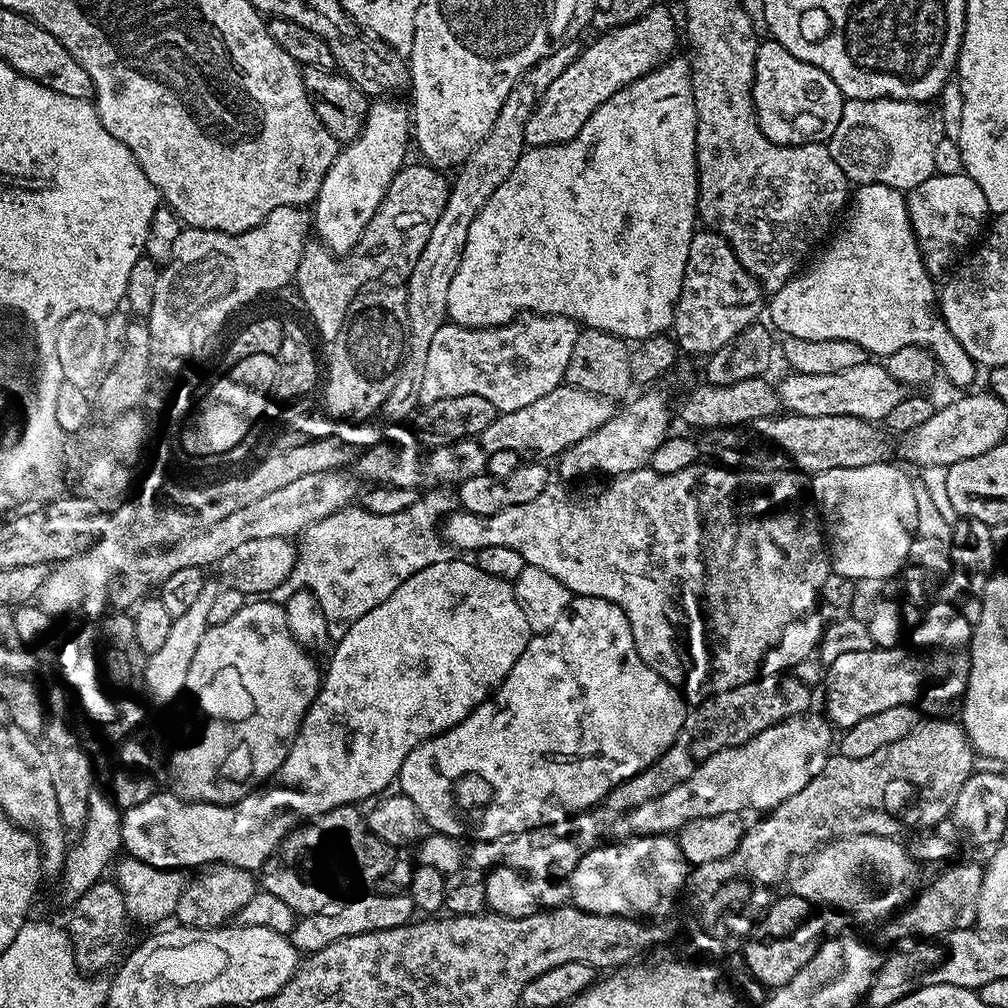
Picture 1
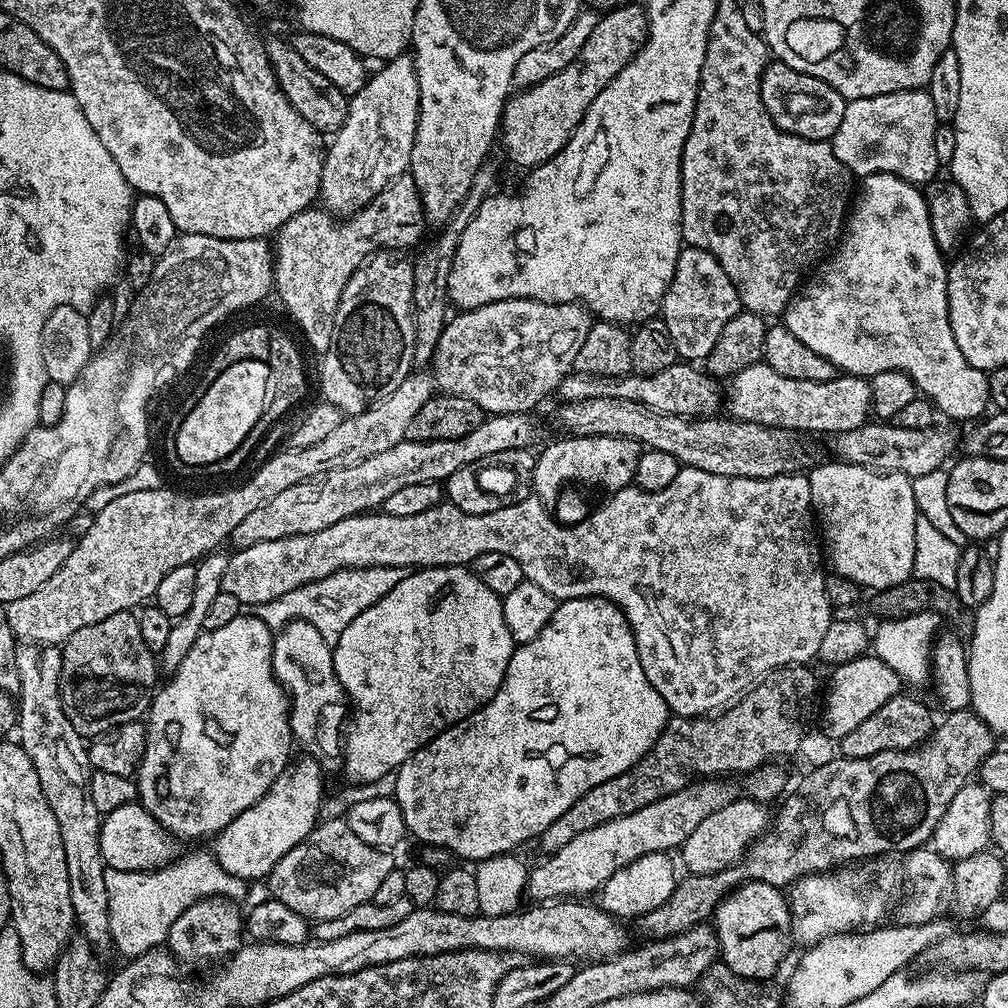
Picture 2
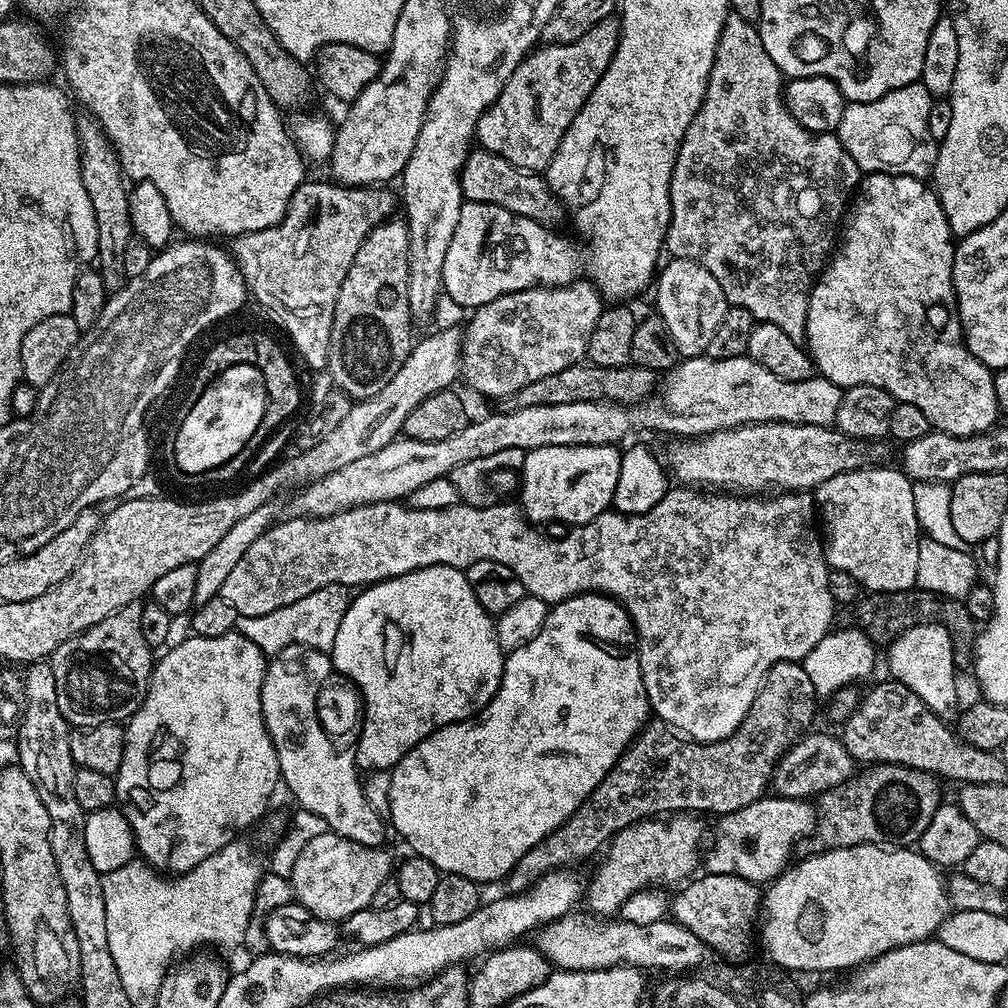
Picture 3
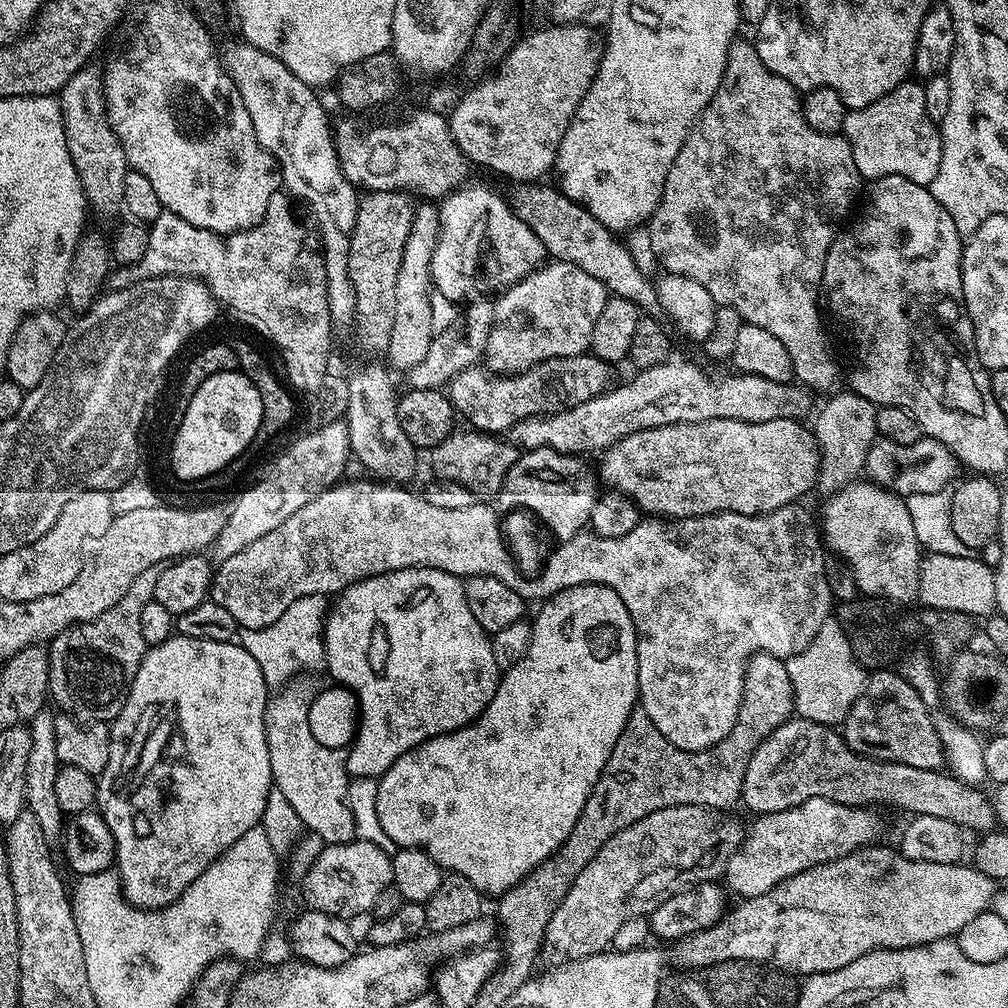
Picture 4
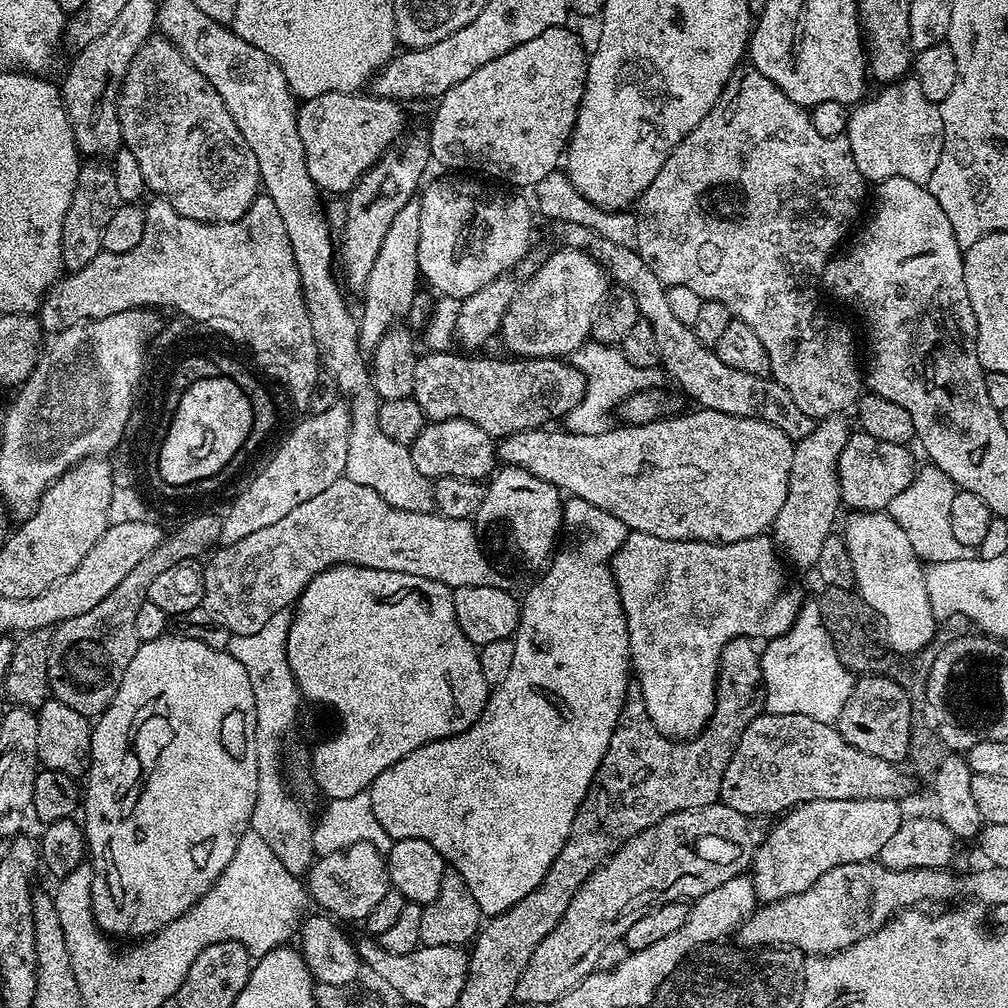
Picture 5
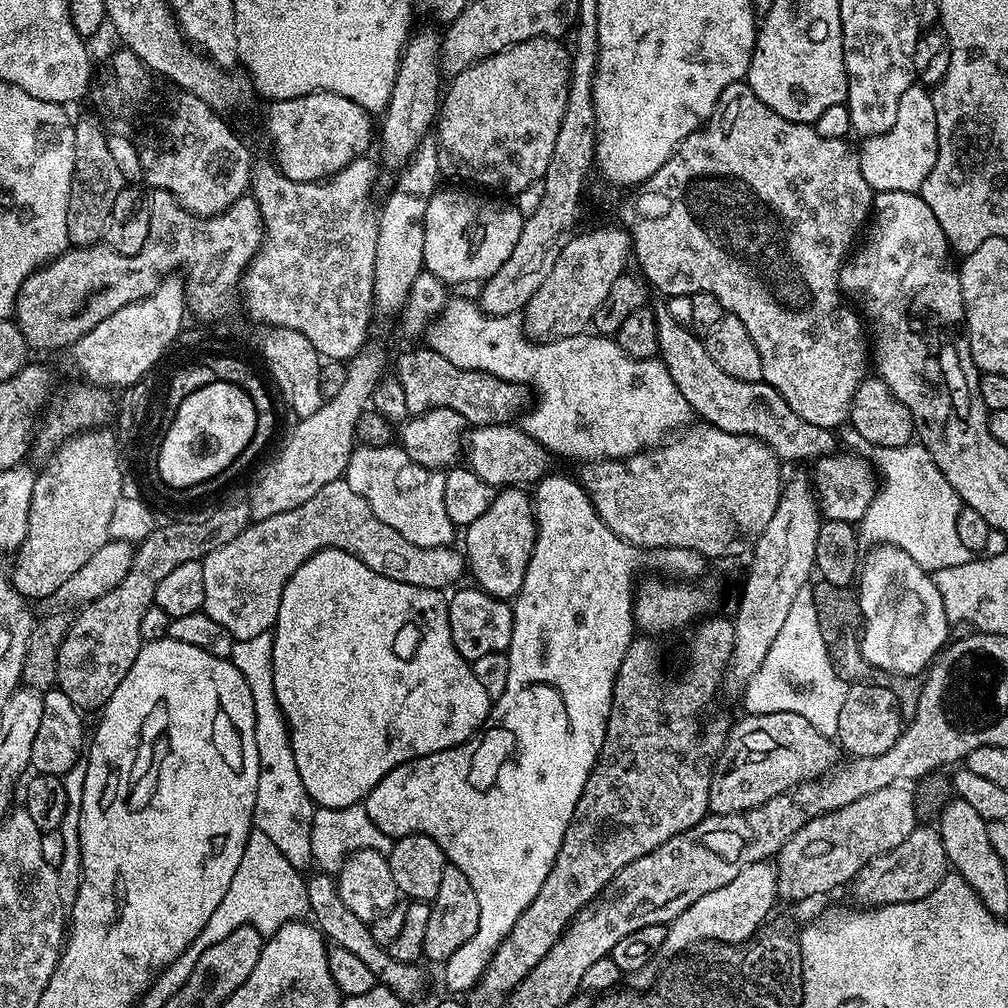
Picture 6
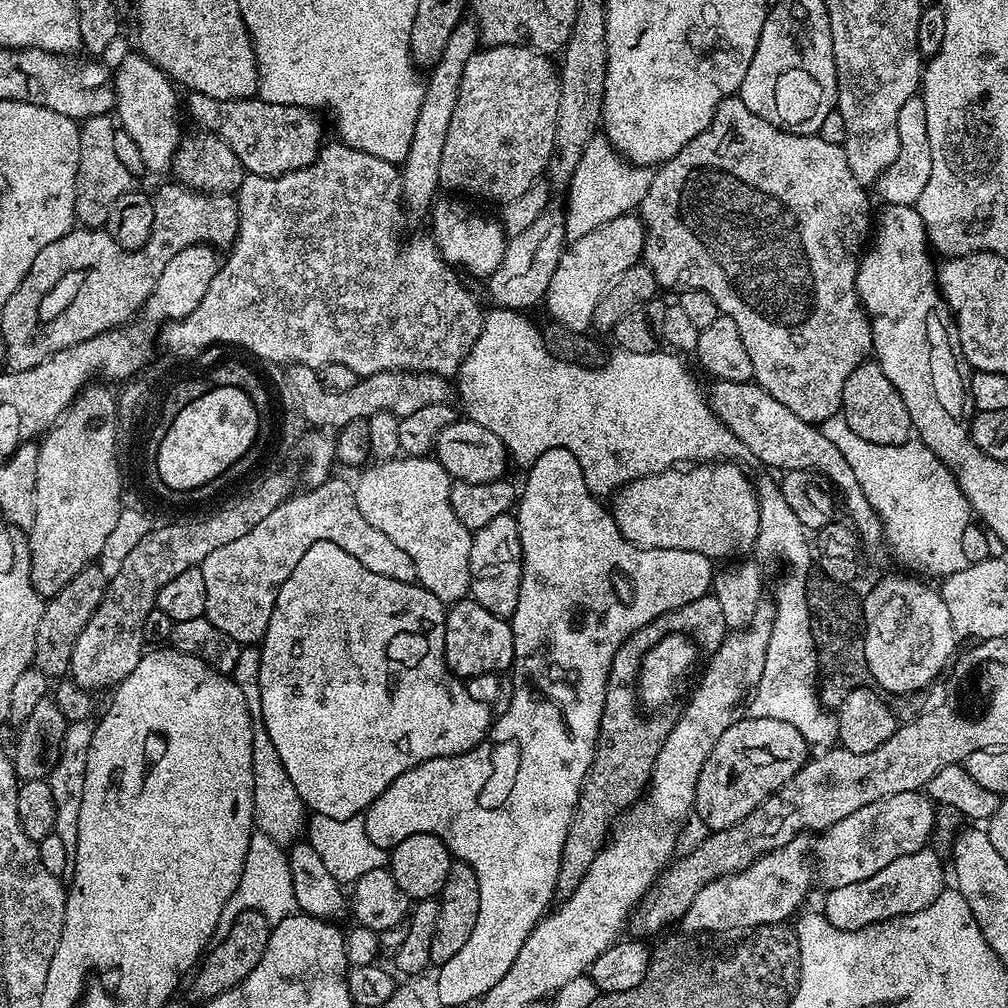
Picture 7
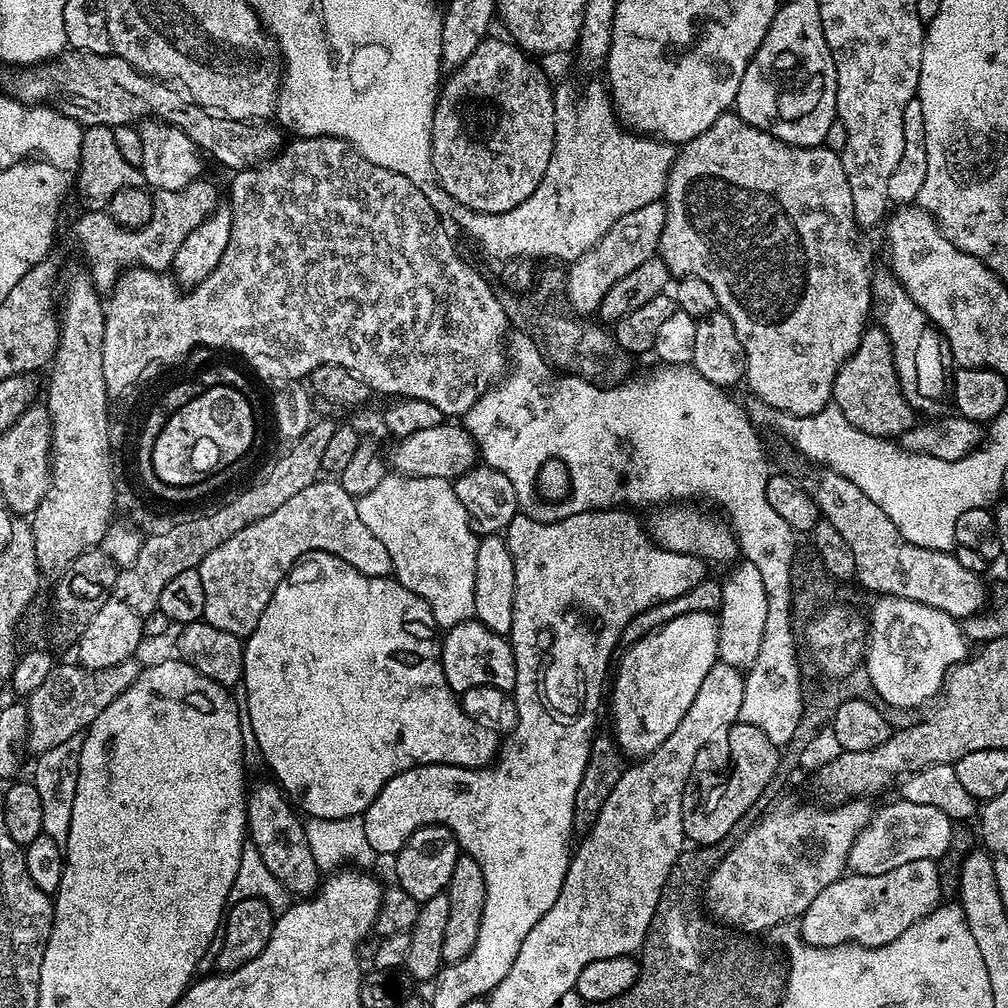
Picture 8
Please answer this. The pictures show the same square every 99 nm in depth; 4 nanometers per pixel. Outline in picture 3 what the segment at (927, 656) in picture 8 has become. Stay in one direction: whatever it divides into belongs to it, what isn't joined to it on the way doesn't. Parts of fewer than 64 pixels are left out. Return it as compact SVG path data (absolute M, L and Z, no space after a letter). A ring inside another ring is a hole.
M888 466L856 468L822 482L814 490L814 507L826 545L829 569L837 568L846 570L846 574L854 574L861 589L868 592L906 592L917 587L918 550L922 537L918 514L914 514L913 481L899 467L884 467Z

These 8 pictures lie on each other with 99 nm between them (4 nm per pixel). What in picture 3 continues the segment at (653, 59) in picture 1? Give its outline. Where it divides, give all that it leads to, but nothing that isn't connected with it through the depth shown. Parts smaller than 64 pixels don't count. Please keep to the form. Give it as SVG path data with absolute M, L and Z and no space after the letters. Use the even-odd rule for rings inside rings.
M610 15L602 18L602 22L590 26L590 30L586 30L586 34L582 34L582 38L574 42L548 42L543 45L545 48L540 46L529 52L516 67L514 74L510 74L502 94L498 94L498 98L484 111L482 118L478 118L476 140L479 147L506 158L506 162L525 168L528 172L543 173L554 158L570 122L574 122L578 110L582 110L586 98L590 98L594 86L598 86L598 78L606 74L606 66L610 66L619 44L620 21L615 15Z

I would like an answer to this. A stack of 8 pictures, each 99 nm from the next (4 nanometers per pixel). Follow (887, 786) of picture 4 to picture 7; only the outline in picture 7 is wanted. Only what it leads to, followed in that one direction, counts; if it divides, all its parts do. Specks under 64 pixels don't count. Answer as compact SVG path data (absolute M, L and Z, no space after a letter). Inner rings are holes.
M750 715L737 718L726 734L718 738L718 746L710 750L710 758L706 758L706 766L702 766L696 787L695 815L700 815L701 822L712 832L726 830L742 822L750 810L790 782L809 759L810 745L794 726L790 726L790 722Z

